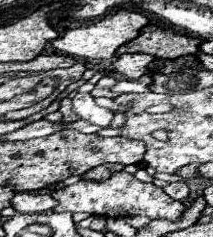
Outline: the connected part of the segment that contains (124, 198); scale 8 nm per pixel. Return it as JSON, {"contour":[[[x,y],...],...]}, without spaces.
{"contour":[[[119,171],[113,173],[105,181],[79,181],[75,185],[57,189],[51,193],[53,199],[59,201],[59,205],[53,209],[57,213],[69,211],[69,213],[89,213],[89,215],[99,215],[99,217],[131,217],[131,215],[145,215],[149,219],[171,219],[177,221],[181,213],[185,211],[185,205],[181,201],[171,199],[161,187],[153,183],[141,183],[133,175]]]}

